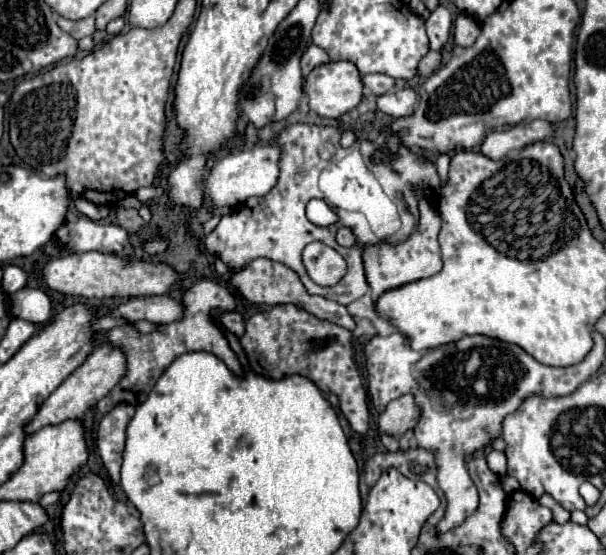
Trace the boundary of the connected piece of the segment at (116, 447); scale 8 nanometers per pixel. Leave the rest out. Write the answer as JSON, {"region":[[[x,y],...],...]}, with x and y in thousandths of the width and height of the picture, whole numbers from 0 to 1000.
{"region":[[[191,728],[162,764],[162,789],[158,807],[182,850],[188,868],[198,865],[198,836],[201,836],[201,811],[205,811],[205,775],[221,746],[218,728]]]}

